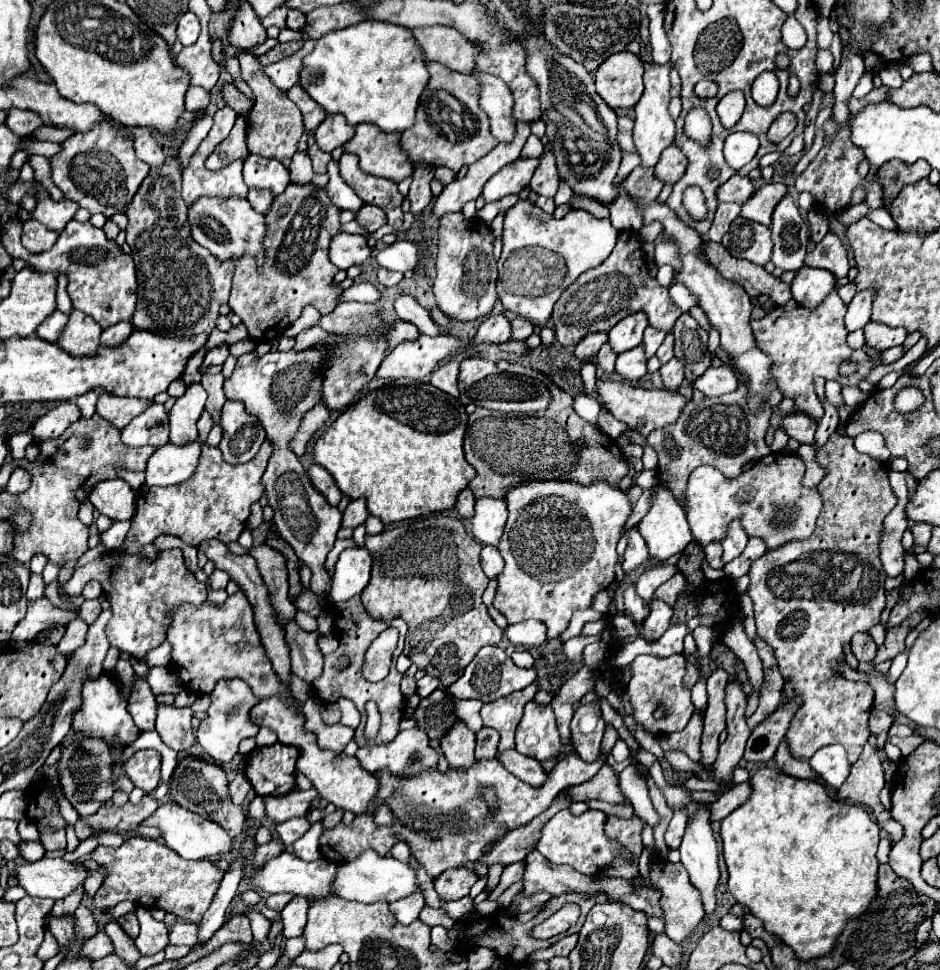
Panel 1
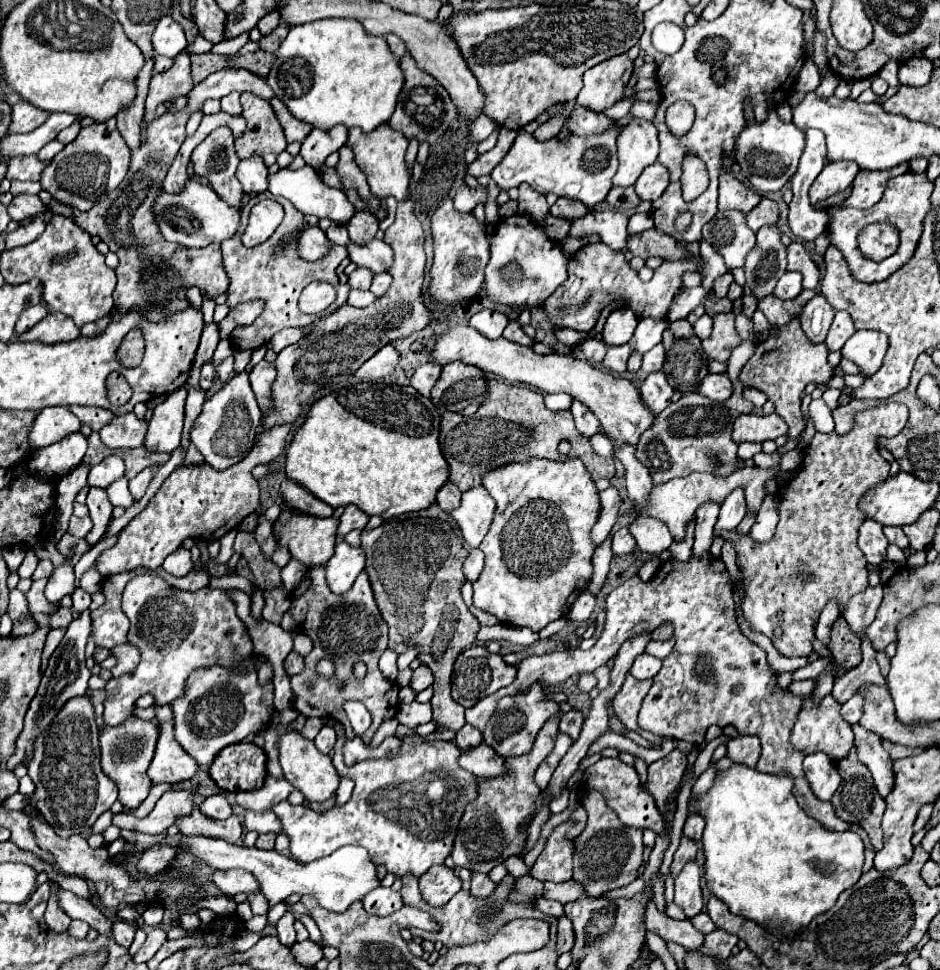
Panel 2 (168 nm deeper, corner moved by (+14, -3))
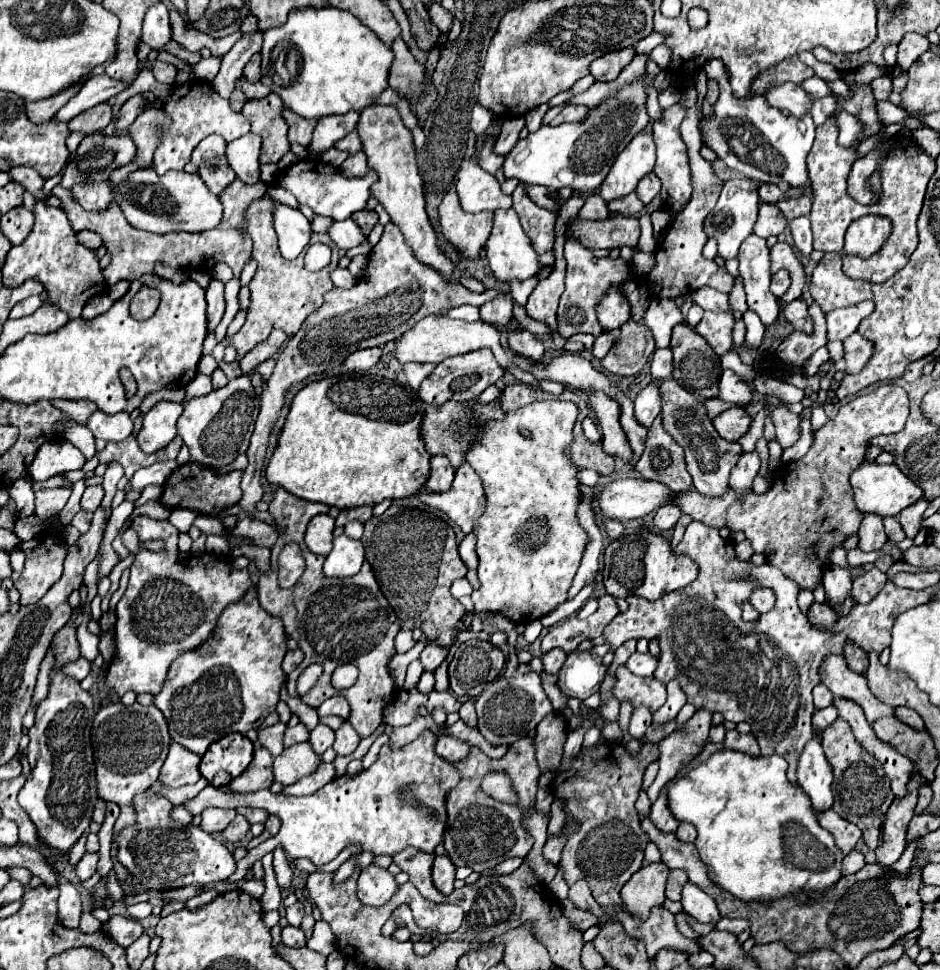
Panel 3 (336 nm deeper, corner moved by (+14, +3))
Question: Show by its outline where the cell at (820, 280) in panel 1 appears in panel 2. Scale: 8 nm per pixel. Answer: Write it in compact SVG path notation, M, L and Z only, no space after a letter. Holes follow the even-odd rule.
M784 273L774 289L774 295L778 299L792 299L802 291L802 277L800 273Z

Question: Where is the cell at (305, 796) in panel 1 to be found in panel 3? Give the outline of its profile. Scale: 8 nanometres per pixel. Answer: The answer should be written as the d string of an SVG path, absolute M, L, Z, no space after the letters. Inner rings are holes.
M256 747L252 763L248 765L248 769L240 777L236 777L230 783L230 789L234 793L248 793L248 791L270 789L270 785L274 783L272 761L274 761L272 755L264 747Z

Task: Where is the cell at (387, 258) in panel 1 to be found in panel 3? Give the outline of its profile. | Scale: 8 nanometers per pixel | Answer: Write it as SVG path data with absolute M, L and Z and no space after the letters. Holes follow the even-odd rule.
M344 219L344 221L336 221L330 231L328 231L330 239L344 251L354 249L358 245L362 245L364 241L368 241L368 237L360 231L360 227L356 227L356 223L352 219Z

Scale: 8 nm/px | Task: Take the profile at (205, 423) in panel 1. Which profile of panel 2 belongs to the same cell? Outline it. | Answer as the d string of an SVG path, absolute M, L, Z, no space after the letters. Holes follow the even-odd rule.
M186 385L188 397L186 397L186 421L184 421L184 431L182 431L182 449L188 449L188 429L192 427L192 421L200 415L202 405L206 401L206 393L202 389L196 389L192 385Z

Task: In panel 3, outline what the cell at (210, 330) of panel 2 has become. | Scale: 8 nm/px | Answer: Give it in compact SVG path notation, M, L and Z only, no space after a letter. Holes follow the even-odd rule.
M212 279L212 283L206 289L206 301L208 301L208 333L216 329L224 315L224 283Z

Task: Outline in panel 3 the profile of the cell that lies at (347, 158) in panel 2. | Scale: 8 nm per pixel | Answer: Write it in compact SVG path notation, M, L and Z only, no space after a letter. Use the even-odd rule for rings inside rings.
M356 131L348 133L348 135L346 135L342 141L338 141L334 147L336 147L336 149L340 149L340 151L346 151L348 155L354 155L356 151L362 151L362 143L360 143L360 139L358 139Z

